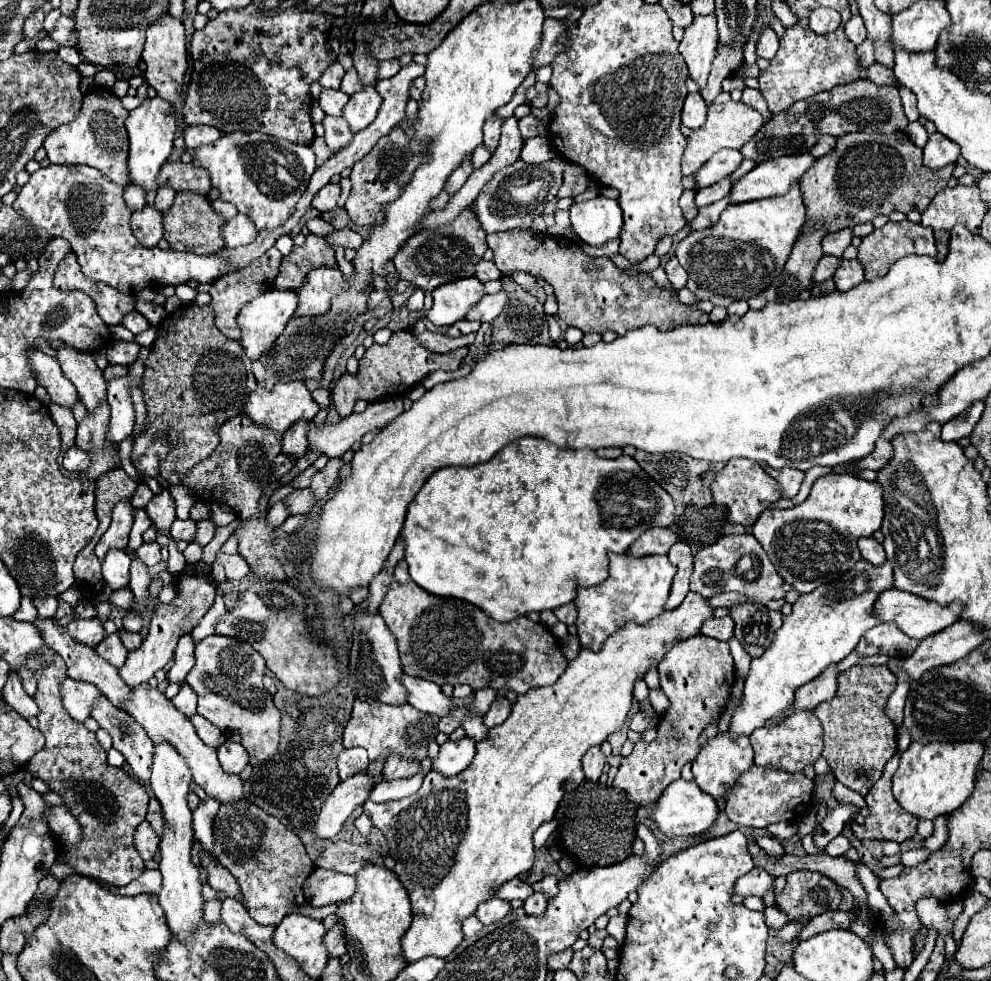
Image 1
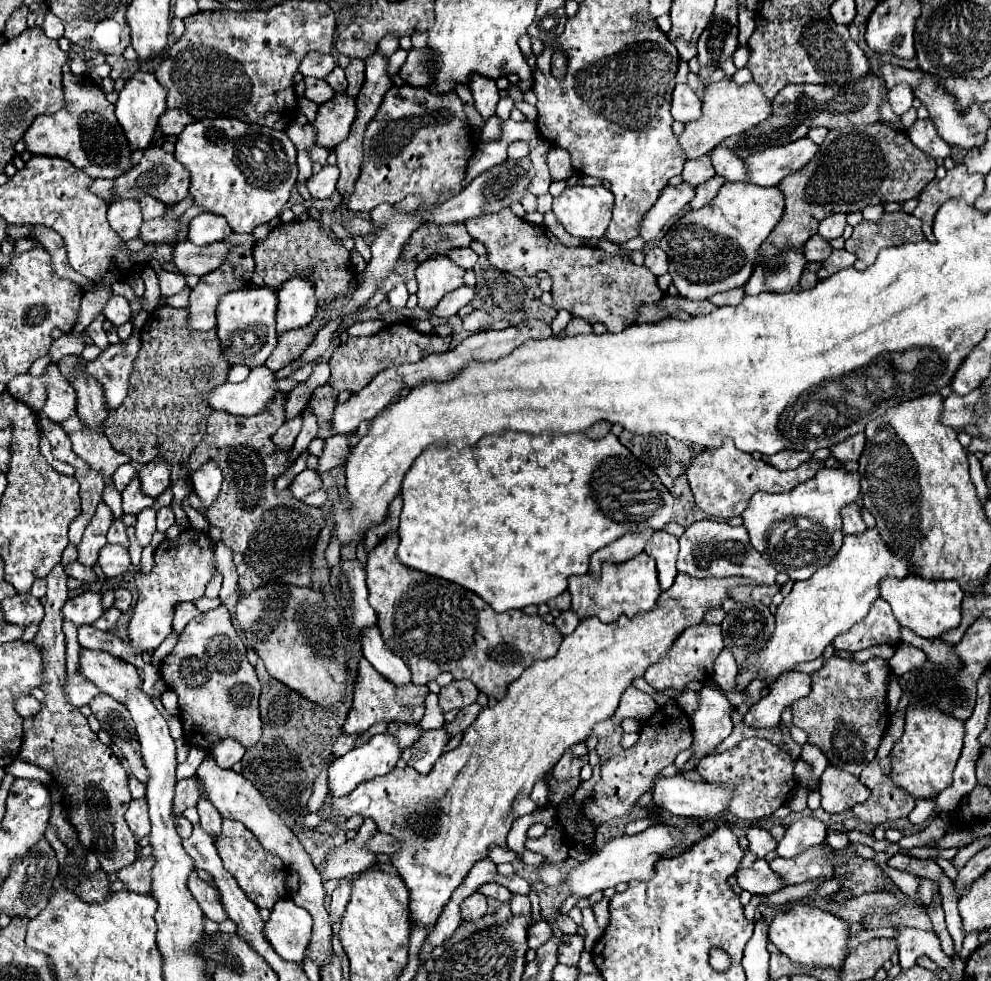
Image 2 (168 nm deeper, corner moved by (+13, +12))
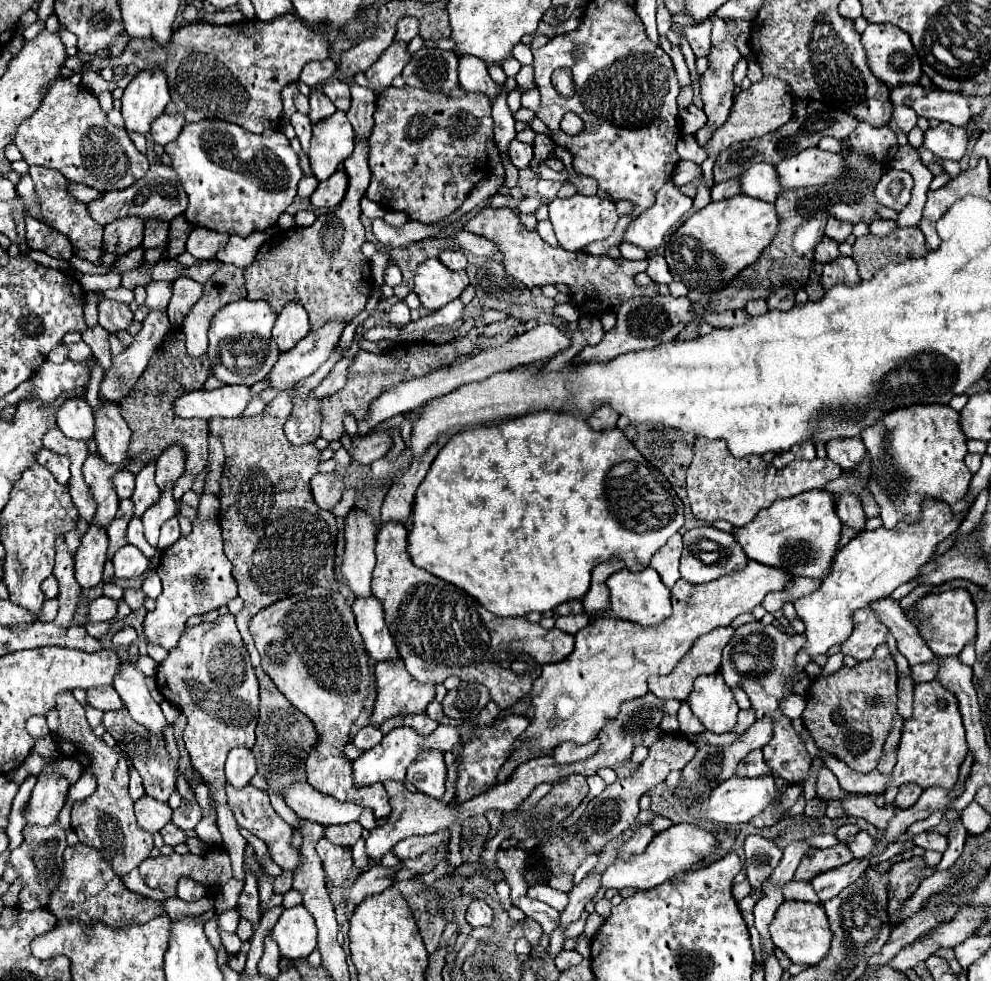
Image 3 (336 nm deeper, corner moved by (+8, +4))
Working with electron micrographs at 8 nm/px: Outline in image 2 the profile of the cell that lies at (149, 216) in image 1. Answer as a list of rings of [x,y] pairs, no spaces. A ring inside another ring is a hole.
[[[135,199],[113,201],[113,203],[109,205],[107,219],[109,219],[109,225],[113,227],[113,231],[115,231],[123,241],[135,239],[135,237],[139,235],[141,223],[143,223],[143,215],[141,215],[139,201],[135,201]]]

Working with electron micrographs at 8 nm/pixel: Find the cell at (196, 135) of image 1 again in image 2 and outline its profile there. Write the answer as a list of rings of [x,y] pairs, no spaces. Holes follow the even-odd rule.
[[[167,109],[159,117],[159,129],[163,131],[163,135],[179,135],[193,121],[195,119],[183,109]]]

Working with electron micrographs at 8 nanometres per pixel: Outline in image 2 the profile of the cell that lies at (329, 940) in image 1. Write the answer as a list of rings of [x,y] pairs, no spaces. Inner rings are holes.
[[[343,879],[341,885],[333,891],[331,895],[331,903],[329,903],[329,917],[331,917],[331,923],[337,923],[345,911],[345,905],[349,901],[349,895],[351,895],[351,881]]]

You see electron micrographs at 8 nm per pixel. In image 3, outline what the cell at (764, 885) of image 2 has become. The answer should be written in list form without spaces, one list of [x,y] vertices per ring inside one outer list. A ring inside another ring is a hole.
[[[790,881],[782,887],[782,893],[786,899],[798,899],[798,901],[810,901],[810,903],[820,903],[814,887],[806,881]]]

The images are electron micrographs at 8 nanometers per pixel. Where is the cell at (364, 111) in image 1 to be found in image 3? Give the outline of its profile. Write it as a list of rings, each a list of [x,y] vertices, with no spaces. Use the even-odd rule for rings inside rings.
[[[336,111],[328,119],[314,125],[312,145],[308,151],[310,169],[318,181],[328,179],[344,159],[352,155],[354,131],[346,113]]]

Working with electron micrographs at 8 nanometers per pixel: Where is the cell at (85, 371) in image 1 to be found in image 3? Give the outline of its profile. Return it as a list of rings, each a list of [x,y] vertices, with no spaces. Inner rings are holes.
[[[106,403],[100,407],[96,417],[96,433],[94,441],[98,445],[100,457],[110,465],[120,465],[120,469],[126,469],[132,459],[128,457],[128,443],[132,437],[130,427],[120,415],[120,409],[116,403]]]

